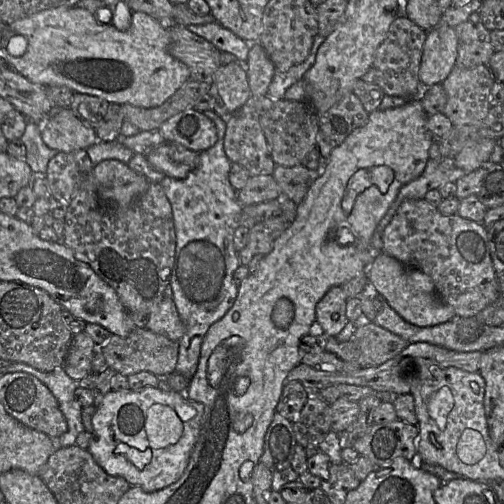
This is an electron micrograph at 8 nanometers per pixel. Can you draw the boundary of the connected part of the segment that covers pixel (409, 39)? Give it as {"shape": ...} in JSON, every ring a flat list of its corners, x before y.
{"shape":[[406,15,397,16,390,26,373,62,374,83,381,87,387,95,402,97,406,100,421,95,422,82,419,78,419,70,427,38,426,34,423,28,411,21]]}

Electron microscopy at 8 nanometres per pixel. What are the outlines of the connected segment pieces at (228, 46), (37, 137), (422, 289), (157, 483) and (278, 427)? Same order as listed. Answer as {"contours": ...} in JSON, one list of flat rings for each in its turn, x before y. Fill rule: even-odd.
{"contours":[[[216,21,203,25,190,24,187,28,192,33,211,42,220,51,232,53,238,60,247,62,250,43]],[[27,122,20,140,25,146,24,161,34,173,45,174,50,159,58,151,45,145,41,138,39,126,34,122]],[[383,252,378,253,372,263,369,281,392,308,404,320,413,325,420,327,434,326,450,321,456,316,453,307,444,303,438,297,434,282,429,275,419,269,407,267]],[[161,386,134,391,111,390,96,408,87,450,106,473,123,477,131,486,139,486,147,492,161,490,176,482,184,473,200,434,203,415,202,403,189,399,185,393],[156,403,173,408,183,423,183,433,178,442,160,449,151,446,145,431,147,410]],[[276,411,265,434,260,461,272,472,289,468,297,443,293,423]]]}

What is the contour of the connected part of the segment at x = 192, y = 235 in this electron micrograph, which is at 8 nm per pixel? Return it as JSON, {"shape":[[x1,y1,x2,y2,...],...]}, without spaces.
{"shape":[[200,111,213,121,217,130,217,141,209,149,200,152,199,163,185,178,176,179,161,173,151,166,146,154,134,153,127,166,144,175,150,182,159,183,172,209,176,235,176,248,169,285,173,291,173,301,185,326,185,333,178,341,179,353,176,372,191,379,195,374,205,335,212,324,220,320,232,307,238,292,238,282,234,279,235,270,241,265,238,252,234,248,233,237,236,228,241,225,243,206,229,181,231,161,224,151,226,122,215,111]]}

